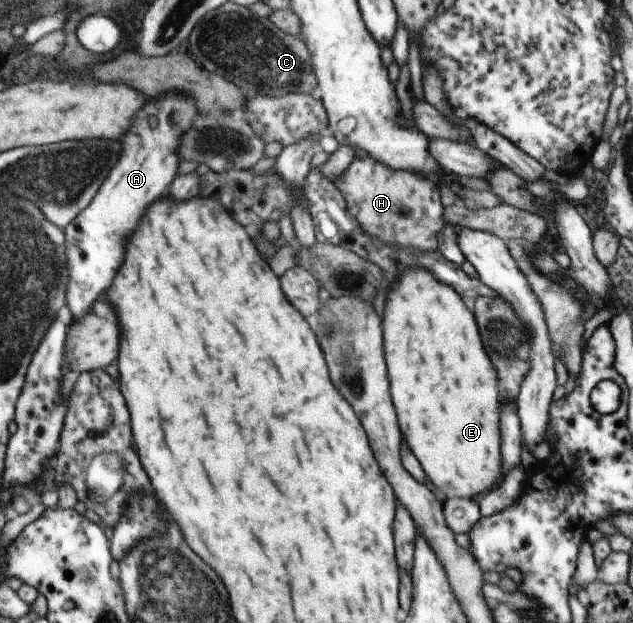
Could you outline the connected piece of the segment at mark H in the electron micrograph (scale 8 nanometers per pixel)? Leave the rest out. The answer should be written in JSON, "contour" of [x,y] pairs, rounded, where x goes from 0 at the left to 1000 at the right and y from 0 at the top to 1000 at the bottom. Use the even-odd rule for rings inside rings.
{"contour":[[[580,250],[575,255],[559,252],[526,297],[540,310],[548,342],[562,352],[577,374],[596,379],[605,392],[621,396],[670,404],[689,400],[689,380],[700,368],[701,343],[694,307],[681,286],[611,268]]]}

